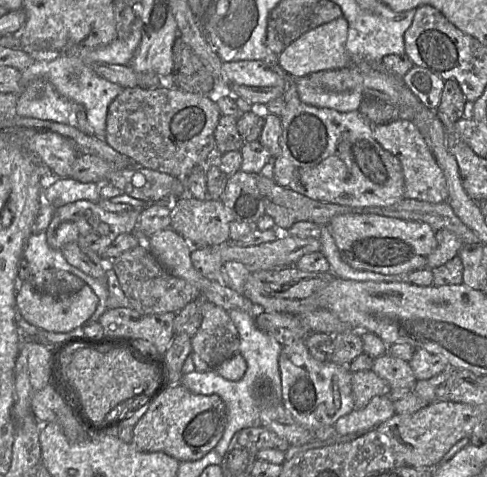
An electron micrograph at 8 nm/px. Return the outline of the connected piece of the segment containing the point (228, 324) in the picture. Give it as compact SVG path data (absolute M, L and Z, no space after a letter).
M203 297L198 298L202 299L202 321L197 332L191 339L192 352L198 354L210 368L215 368L225 360L240 352L239 334L226 310L205 300Z

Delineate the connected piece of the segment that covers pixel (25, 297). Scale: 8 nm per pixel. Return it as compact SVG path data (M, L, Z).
M29 280L19 282L17 293L17 310L19 316L40 329L67 333L84 326L94 314L99 298L92 288L85 284L81 290L73 294L52 296L37 291Z

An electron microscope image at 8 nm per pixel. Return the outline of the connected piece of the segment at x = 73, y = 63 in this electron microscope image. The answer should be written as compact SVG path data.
M60 55L53 60L34 60L29 67L21 71L21 77L25 84L35 80L47 81L61 96L82 105L93 135L100 139L105 139L106 136L109 105L125 89L103 77L96 77L91 66L73 55Z

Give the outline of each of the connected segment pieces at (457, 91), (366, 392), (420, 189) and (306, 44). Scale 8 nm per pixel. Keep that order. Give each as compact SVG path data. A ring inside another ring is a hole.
M446 80L441 94L441 100L435 113L447 128L466 117L466 104L467 99L459 84L455 80Z
M372 369L353 373L351 386L355 409L365 407L376 396L390 393L387 381L379 377Z
M400 118L388 124L373 126L373 136L385 150L399 159L404 176L405 198L429 203L448 201L448 185L444 172L413 122Z
M342 16L303 34L276 56L276 61L293 78L305 77L321 71L347 68L352 65L352 59L345 47L347 34L348 22Z

